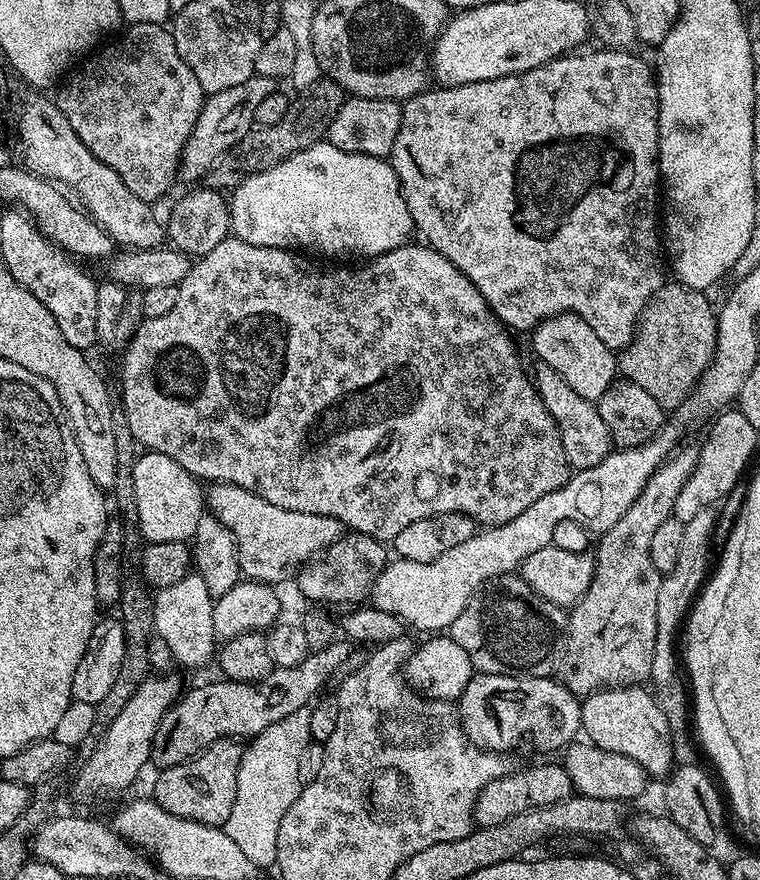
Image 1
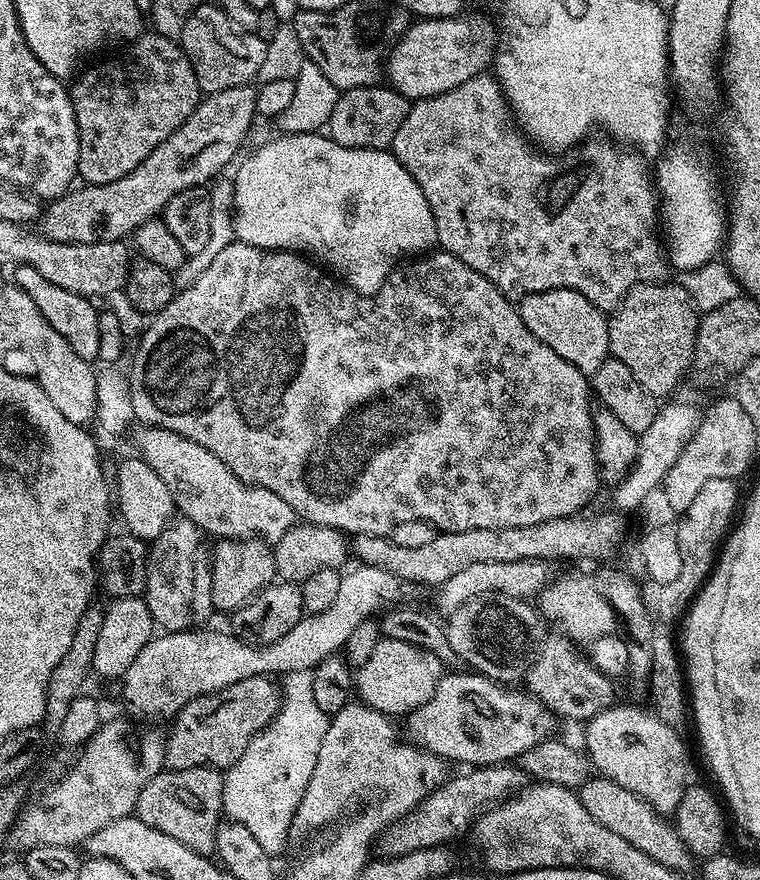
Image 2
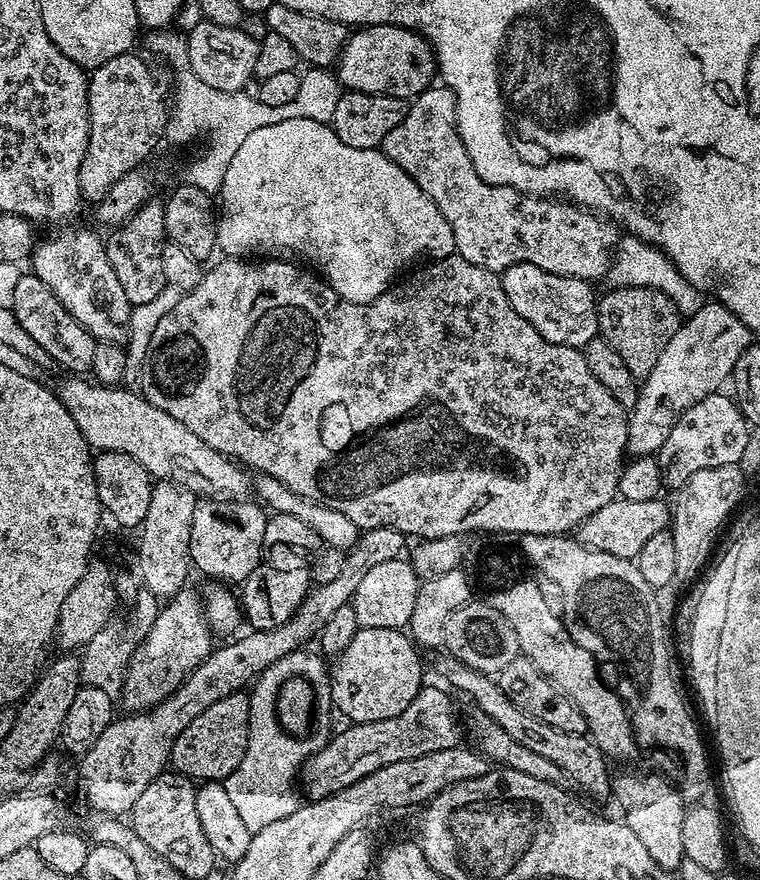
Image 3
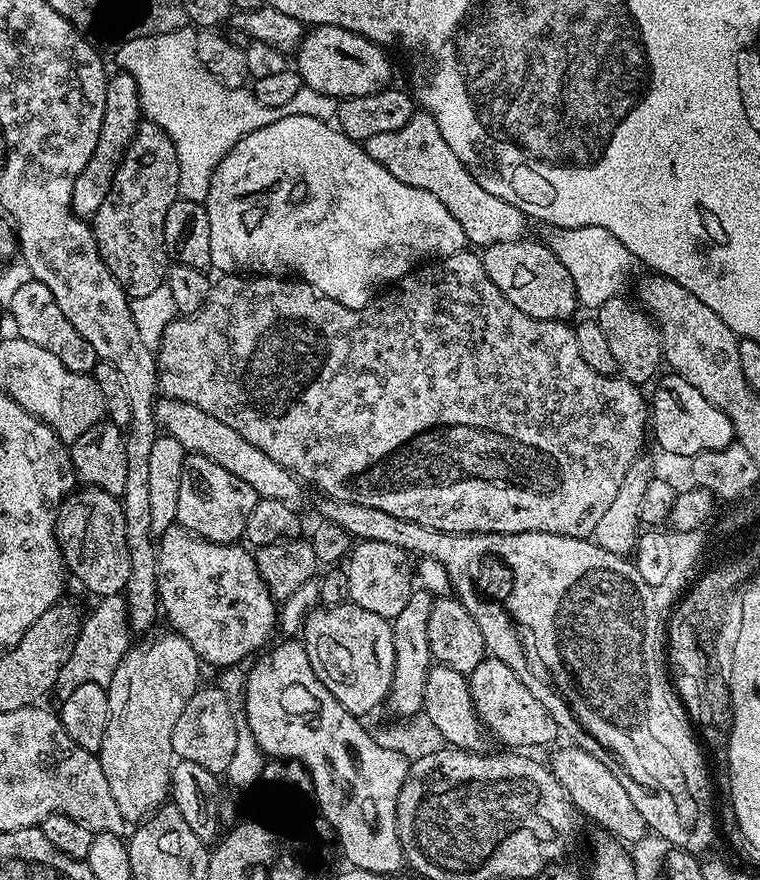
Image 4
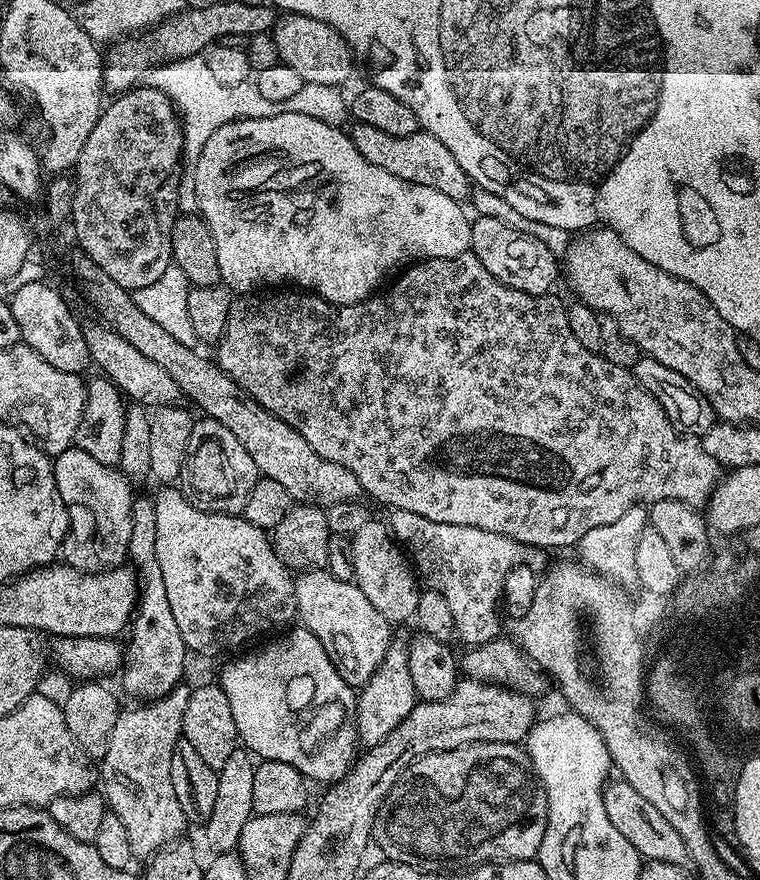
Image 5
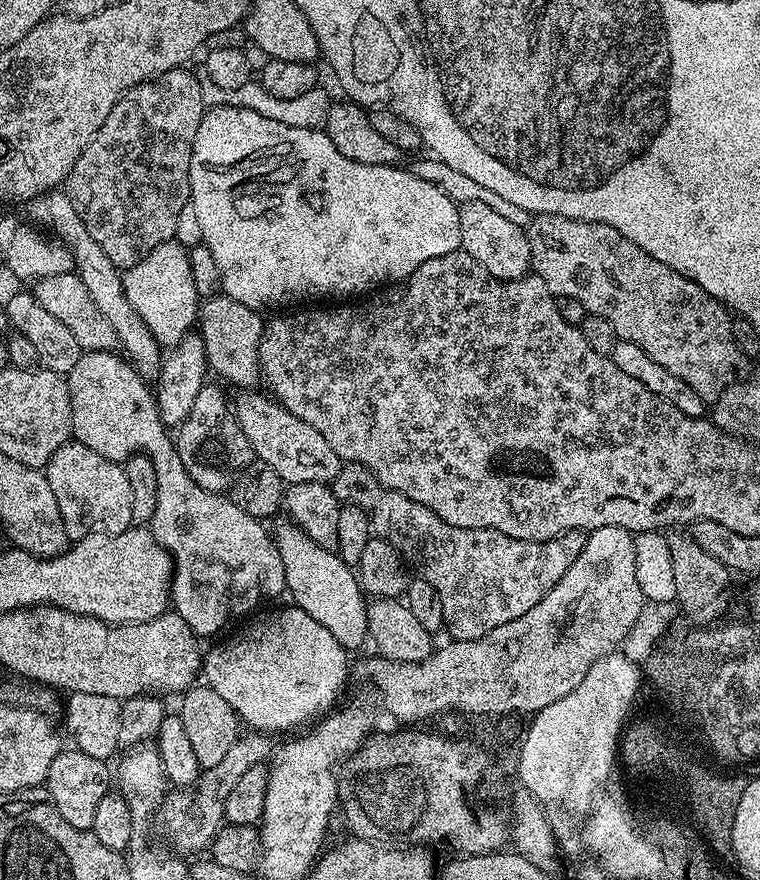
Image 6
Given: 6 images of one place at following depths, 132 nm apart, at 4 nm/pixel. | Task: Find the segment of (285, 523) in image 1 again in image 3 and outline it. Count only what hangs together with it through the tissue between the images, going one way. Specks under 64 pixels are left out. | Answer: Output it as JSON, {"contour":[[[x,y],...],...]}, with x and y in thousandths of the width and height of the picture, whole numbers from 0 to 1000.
{"contour":[[[89,430],[80,441],[76,441],[79,456],[87,461],[92,475],[103,480],[103,489],[113,498],[116,508],[132,514],[154,514],[171,516],[176,525],[187,525],[195,540],[211,548],[233,550],[243,555],[259,566],[321,566],[329,559],[329,545],[325,545],[322,533],[314,526],[307,525],[289,514],[283,514],[261,493],[245,489],[234,475],[224,475],[218,466],[208,466],[208,461],[197,461],[192,452],[183,444],[167,445],[163,439],[141,439],[122,434],[116,430]]]}

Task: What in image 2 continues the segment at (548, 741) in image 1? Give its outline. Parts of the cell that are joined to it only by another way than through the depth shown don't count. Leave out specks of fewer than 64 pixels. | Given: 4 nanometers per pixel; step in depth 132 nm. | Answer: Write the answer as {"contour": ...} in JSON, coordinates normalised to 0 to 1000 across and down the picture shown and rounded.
{"contour":[[[620,761],[591,763],[579,773],[571,789],[555,802],[550,802],[534,815],[537,822],[536,840],[559,855],[568,855],[586,866],[601,864],[611,870],[636,870],[639,868],[666,868],[683,865],[687,857],[696,855],[705,845],[728,835],[729,815],[711,795],[696,791],[693,785],[679,780],[664,780],[646,773],[642,768],[630,767]]]}

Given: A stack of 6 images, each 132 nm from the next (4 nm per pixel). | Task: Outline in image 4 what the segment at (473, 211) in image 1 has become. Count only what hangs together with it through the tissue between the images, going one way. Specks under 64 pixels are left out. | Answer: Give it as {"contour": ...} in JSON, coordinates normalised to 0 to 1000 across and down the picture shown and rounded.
{"contour":[[[557,125],[543,126],[539,139],[529,143],[529,148],[513,152],[492,152],[492,157],[478,160],[476,167],[497,189],[513,193],[524,207],[534,207],[534,211],[550,211],[550,216],[561,216],[576,225],[603,248],[608,261],[613,266],[616,277],[641,280],[655,275],[683,273],[691,267],[689,253],[692,247],[671,230],[645,220],[645,216],[634,216],[629,207],[613,193],[613,189],[592,170],[587,157],[582,157],[582,148],[576,148],[576,139],[566,128]]]}

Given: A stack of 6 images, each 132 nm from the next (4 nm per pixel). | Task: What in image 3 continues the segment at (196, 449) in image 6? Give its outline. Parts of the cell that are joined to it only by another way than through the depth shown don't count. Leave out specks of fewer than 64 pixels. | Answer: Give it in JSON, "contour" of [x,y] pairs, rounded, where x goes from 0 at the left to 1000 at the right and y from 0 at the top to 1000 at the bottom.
{"contour":[[[268,566],[259,572],[250,593],[250,634],[257,649],[280,655],[284,661],[320,661],[329,648],[343,641],[354,583],[341,572],[329,569],[326,566]]]}

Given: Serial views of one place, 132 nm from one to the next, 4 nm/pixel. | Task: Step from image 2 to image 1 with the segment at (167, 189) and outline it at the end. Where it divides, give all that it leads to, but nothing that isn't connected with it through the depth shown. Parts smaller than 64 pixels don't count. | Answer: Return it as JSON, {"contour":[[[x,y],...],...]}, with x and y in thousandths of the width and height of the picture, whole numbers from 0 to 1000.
{"contour":[[[334,85],[324,89],[318,98],[303,98],[303,102],[278,106],[270,113],[266,125],[261,130],[261,139],[237,176],[236,203],[258,207],[268,201],[282,189],[286,180],[297,175],[303,166],[312,164],[321,153],[332,149],[337,141],[334,125],[339,125],[339,116],[345,116],[345,111],[355,111],[355,107],[361,107],[364,102],[364,92]]]}

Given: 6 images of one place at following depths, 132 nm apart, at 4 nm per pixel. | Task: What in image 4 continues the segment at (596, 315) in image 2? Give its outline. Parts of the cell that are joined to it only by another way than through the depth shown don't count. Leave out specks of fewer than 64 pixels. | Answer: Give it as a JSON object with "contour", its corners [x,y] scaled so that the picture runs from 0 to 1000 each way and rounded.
{"contour":[[[686,270],[671,275],[643,277],[636,283],[634,294],[645,320],[682,348],[697,361],[704,364],[751,365],[761,355],[761,342],[755,330],[755,316],[750,316],[745,302],[722,284],[720,276]]]}

